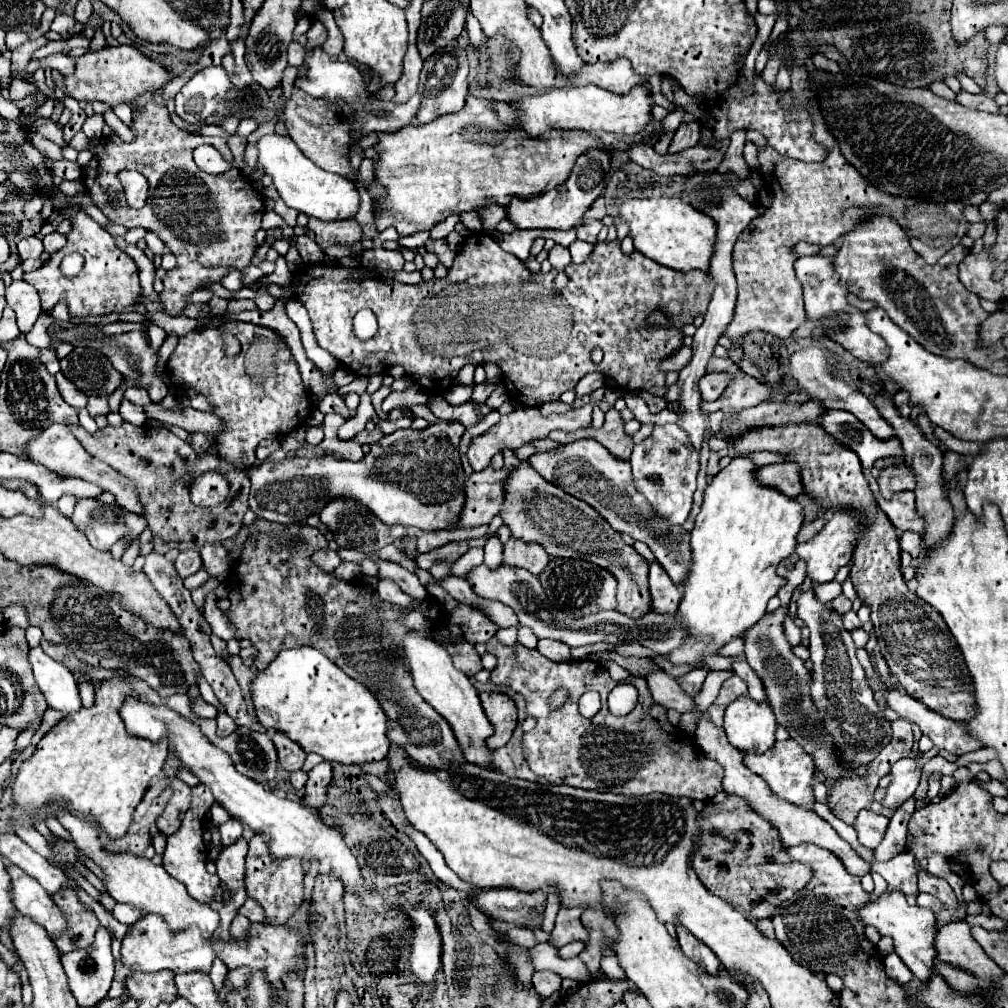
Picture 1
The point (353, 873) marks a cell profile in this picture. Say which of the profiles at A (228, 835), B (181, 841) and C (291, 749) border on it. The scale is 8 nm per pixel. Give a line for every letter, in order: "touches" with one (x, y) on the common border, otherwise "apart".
A: touches (237, 821)
B: touches (208, 791)
C: apart

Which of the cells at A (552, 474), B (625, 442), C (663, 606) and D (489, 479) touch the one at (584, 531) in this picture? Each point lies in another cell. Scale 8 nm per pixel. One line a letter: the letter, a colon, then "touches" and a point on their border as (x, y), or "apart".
A: touches (573, 496)
B: apart
C: touches (648, 588)
D: touches (503, 490)

